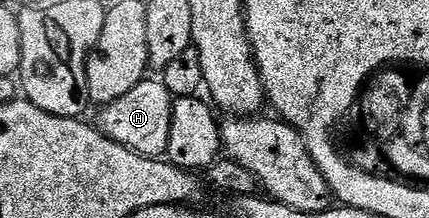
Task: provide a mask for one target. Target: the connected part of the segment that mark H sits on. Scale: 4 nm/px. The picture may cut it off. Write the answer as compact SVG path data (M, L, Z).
M161 79L141 81L128 95L101 106L102 113L96 120L102 134L145 157L161 158L168 147L168 131L172 131L173 95L164 87Z

